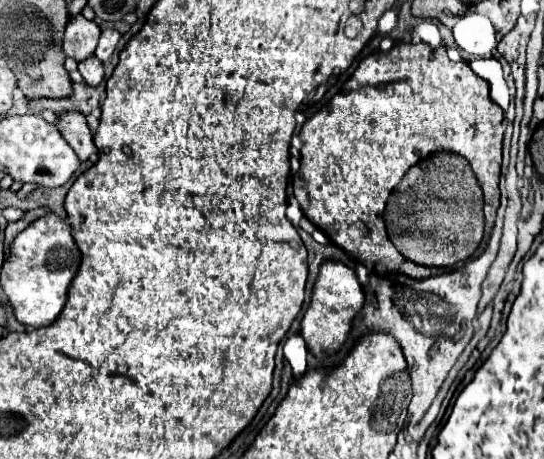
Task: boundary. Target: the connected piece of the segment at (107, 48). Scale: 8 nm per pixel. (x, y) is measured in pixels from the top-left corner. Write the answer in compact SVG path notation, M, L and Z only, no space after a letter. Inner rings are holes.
M104 30L102 36L100 36L100 42L98 42L98 48L96 48L96 58L102 60L102 62L110 60L110 56L114 54L114 48L116 48L118 40L120 40L120 32L116 32L116 30Z

